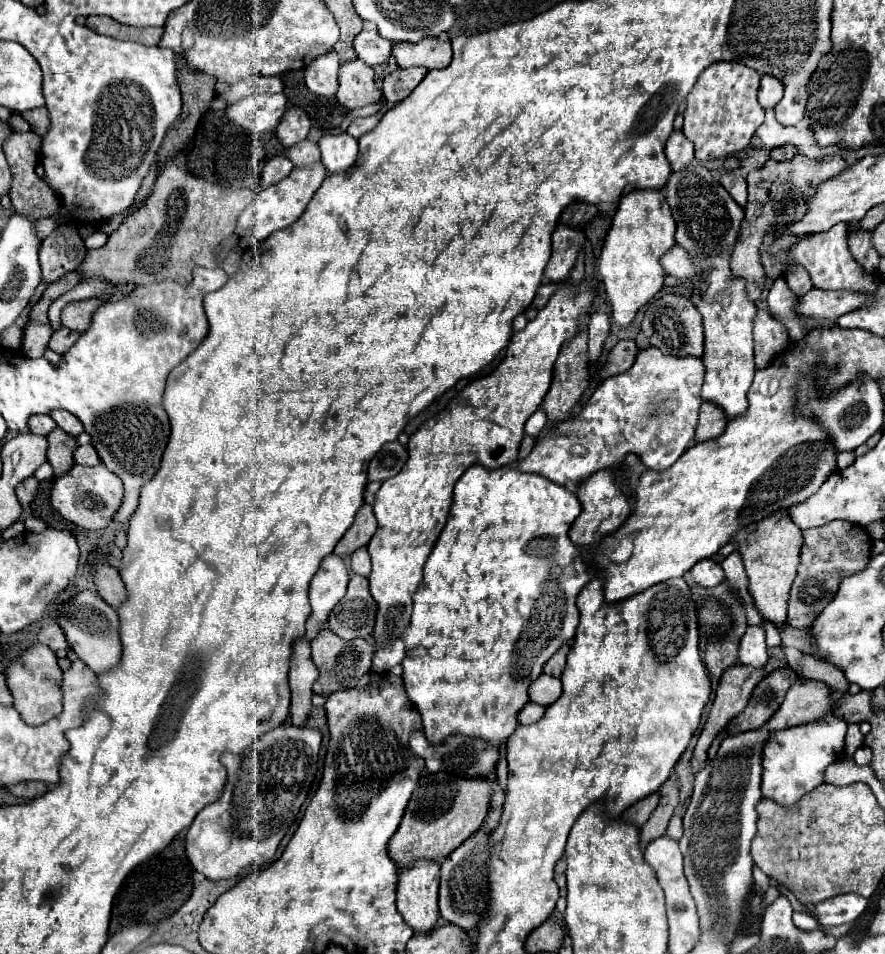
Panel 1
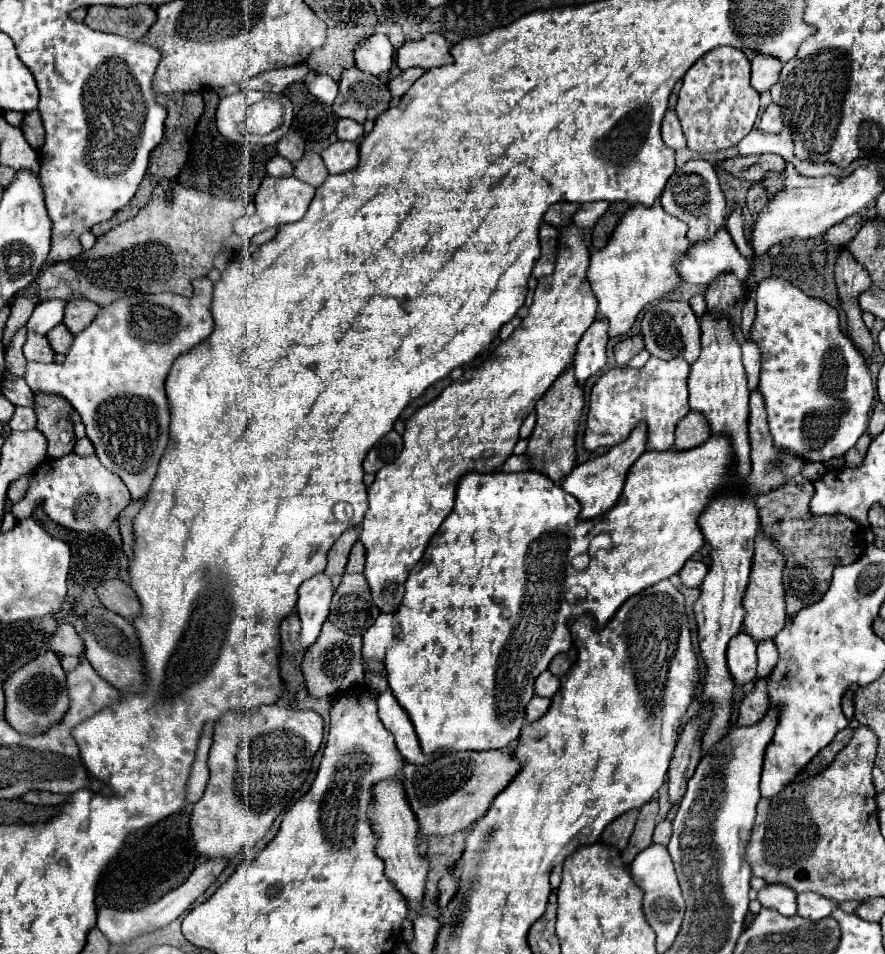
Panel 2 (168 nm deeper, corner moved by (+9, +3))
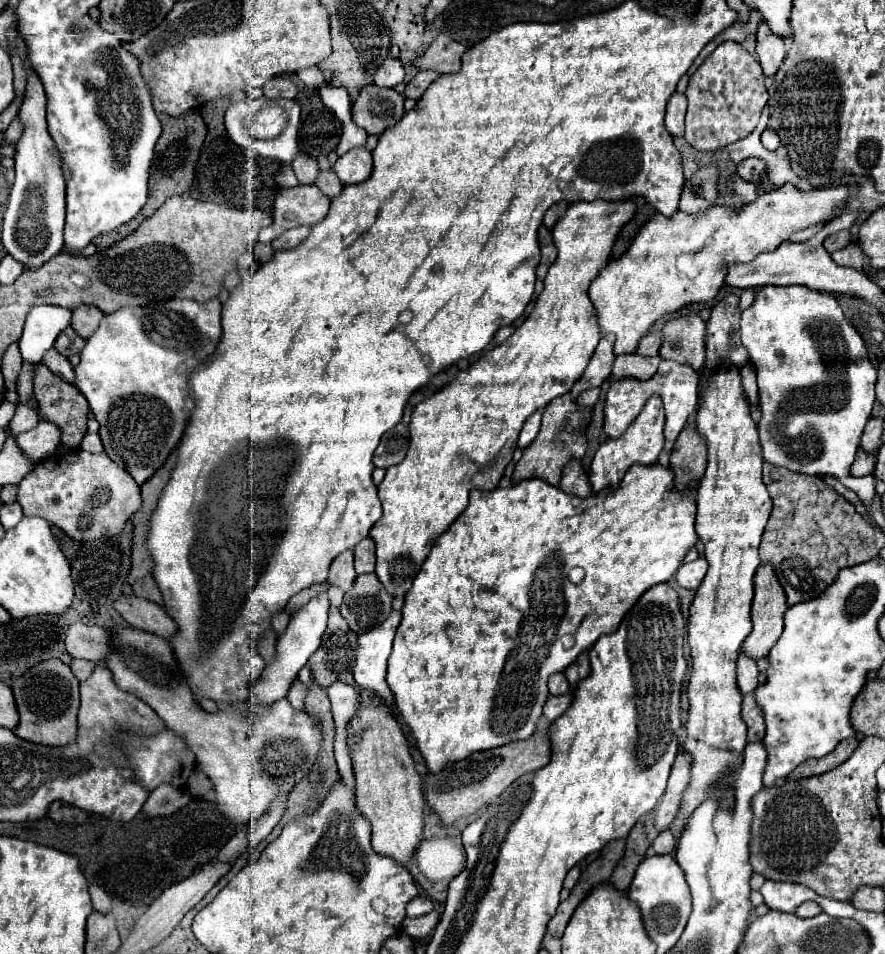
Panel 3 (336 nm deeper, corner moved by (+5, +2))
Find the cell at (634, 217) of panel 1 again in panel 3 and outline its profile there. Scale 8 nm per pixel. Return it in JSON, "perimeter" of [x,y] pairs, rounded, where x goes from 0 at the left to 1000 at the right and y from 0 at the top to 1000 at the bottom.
{"perimeter":[[[893,193],[884,195],[881,199],[861,203],[854,212],[827,218],[827,216],[814,216],[807,214],[793,222],[777,224],[768,222],[762,229],[750,229],[748,224],[741,224],[734,229],[721,247],[716,249],[714,258],[705,268],[698,273],[692,273],[680,285],[678,291],[673,291],[667,298],[667,314],[673,325],[676,342],[682,350],[694,350],[696,361],[694,361],[694,371],[716,371],[721,365],[721,358],[739,338],[744,338],[748,331],[759,329],[777,319],[798,319],[807,314],[814,306],[814,302],[820,296],[823,279],[832,275],[847,275],[861,264],[872,264],[881,254],[890,252],[895,243],[908,241],[913,237],[927,235],[927,233],[938,233],[945,222],[954,216],[954,210],[963,205],[969,197],[967,195],[940,195],[940,197],[929,197],[929,199],[915,199],[906,201]]]}

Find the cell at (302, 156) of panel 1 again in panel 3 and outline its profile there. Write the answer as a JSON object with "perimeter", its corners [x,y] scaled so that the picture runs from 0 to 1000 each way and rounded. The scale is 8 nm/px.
{"perimeter":[[[375,178],[362,180],[362,191],[357,191],[357,195],[359,195],[368,205],[373,205],[373,208],[380,208],[380,205],[386,201],[386,197],[389,197],[389,193],[384,191],[384,187],[382,187]]]}

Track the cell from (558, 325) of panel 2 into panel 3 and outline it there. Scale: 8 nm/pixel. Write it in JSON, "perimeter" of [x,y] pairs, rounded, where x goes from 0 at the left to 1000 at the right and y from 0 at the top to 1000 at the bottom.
{"perimeter":[[[655,210],[644,214],[640,224],[624,241],[631,270],[619,283],[615,304],[608,310],[601,329],[592,335],[590,342],[581,346],[572,361],[551,367],[528,388],[520,389],[497,411],[477,419],[468,428],[463,440],[463,472],[452,486],[436,493],[434,503],[427,509],[427,522],[432,526],[434,539],[418,556],[418,564],[425,568],[425,602],[443,625],[456,625],[463,618],[466,608],[475,600],[493,564],[502,560],[529,530],[529,516],[558,514],[563,509],[569,491],[583,472],[590,444],[599,438],[599,434],[617,428],[617,423],[621,423],[628,415],[644,411],[649,400],[660,392],[664,377],[678,356],[678,344],[673,342],[673,329],[664,312],[664,300],[689,275],[694,254],[703,237],[712,233],[716,224],[719,216],[714,210]]]}

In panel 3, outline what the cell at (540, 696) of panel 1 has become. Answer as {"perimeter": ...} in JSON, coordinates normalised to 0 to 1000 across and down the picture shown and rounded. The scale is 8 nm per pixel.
{"perimeter":[[[635,704],[624,706],[624,711],[619,713],[619,721],[621,721],[624,730],[633,730],[633,727],[644,725],[644,717],[642,717],[642,713],[640,713],[640,709]]]}

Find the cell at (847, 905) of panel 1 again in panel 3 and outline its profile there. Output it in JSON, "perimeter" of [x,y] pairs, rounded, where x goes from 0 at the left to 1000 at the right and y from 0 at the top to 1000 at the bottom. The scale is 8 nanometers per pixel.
{"perimeter":[[[908,945],[897,954],[897,958],[902,962],[918,962],[918,960],[924,960],[927,956],[929,954],[927,954],[927,950],[922,950],[922,945]]]}

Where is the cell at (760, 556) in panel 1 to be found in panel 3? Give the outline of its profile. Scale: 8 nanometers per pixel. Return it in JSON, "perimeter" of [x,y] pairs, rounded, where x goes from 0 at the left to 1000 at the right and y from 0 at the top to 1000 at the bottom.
{"perimeter":[[[859,593],[854,597],[854,604],[852,604],[852,631],[850,631],[850,654],[852,654],[852,658],[838,675],[841,688],[847,688],[852,692],[868,688],[868,683],[872,681],[872,677],[879,673],[879,669],[884,665],[888,637],[890,637],[888,625],[886,625],[886,618],[884,618],[872,593]]]}

